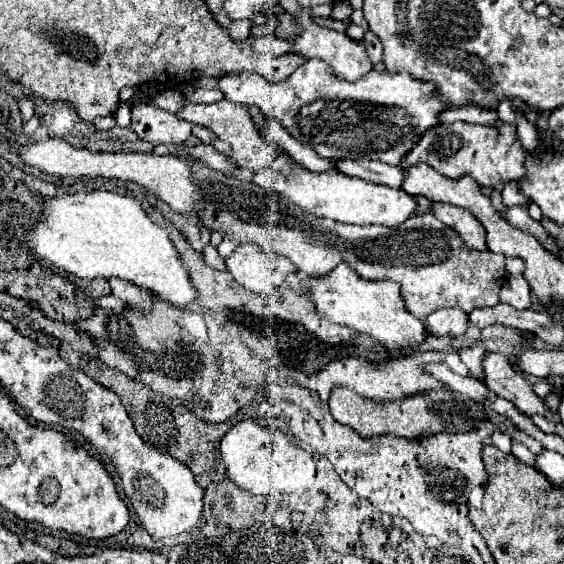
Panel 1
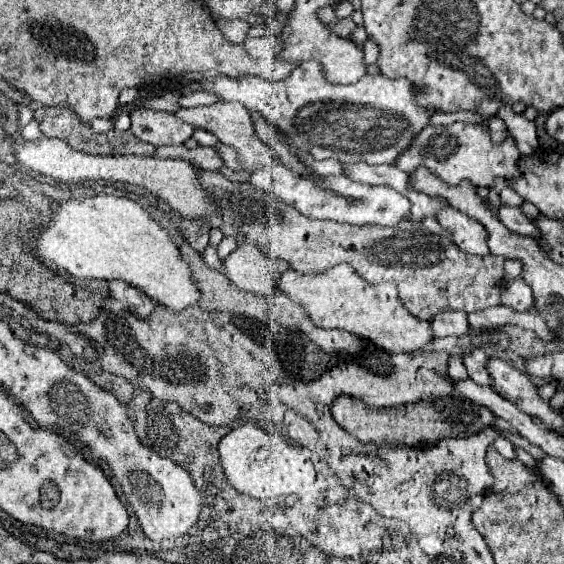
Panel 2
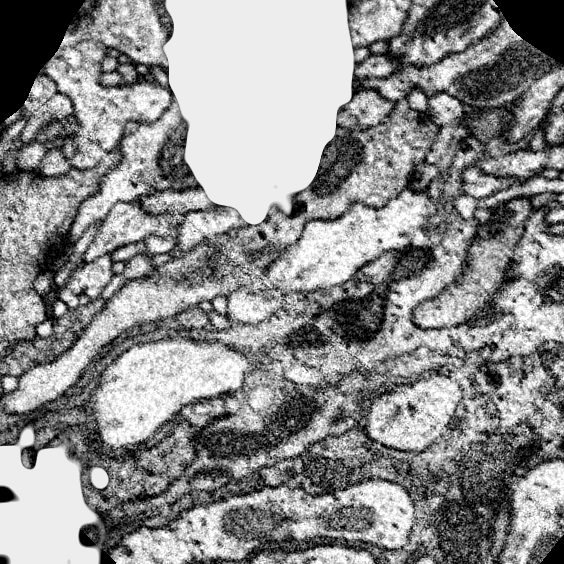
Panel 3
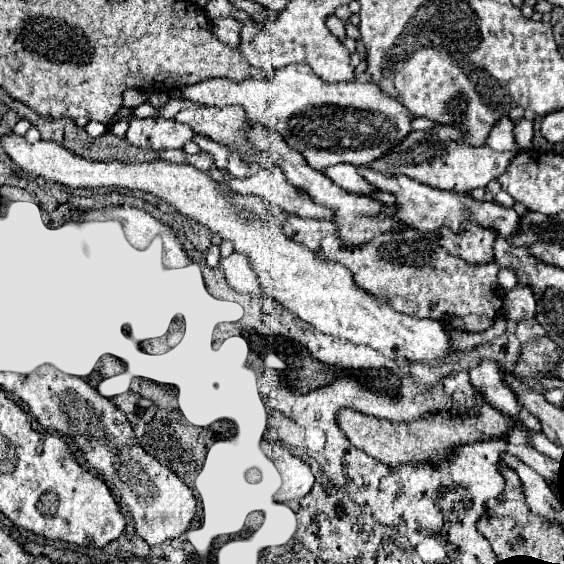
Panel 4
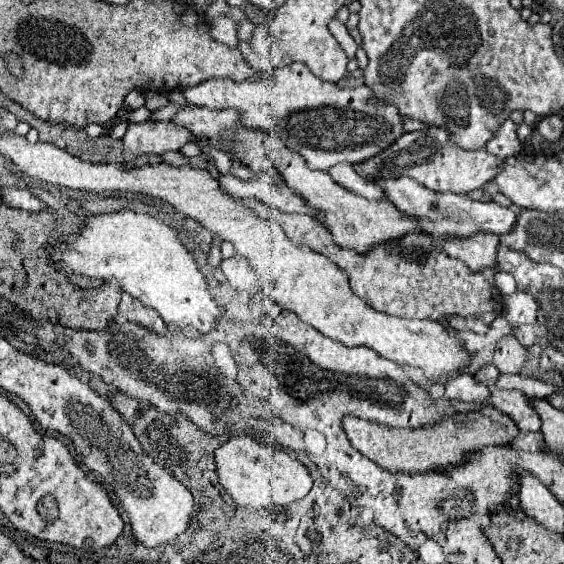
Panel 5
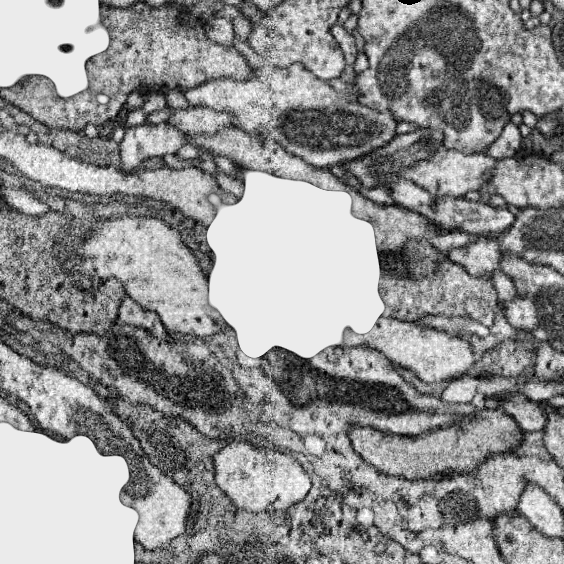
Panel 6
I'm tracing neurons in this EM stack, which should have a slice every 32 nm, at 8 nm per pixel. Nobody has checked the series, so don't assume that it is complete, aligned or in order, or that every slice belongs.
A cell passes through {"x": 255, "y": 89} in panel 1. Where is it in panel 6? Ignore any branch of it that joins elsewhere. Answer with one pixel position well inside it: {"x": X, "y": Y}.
{"x": 327, "y": 127}

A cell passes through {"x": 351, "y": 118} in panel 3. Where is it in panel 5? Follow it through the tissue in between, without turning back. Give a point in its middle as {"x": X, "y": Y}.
{"x": 479, "y": 252}

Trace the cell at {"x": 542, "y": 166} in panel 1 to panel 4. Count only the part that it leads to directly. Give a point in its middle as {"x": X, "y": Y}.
{"x": 548, "y": 184}

